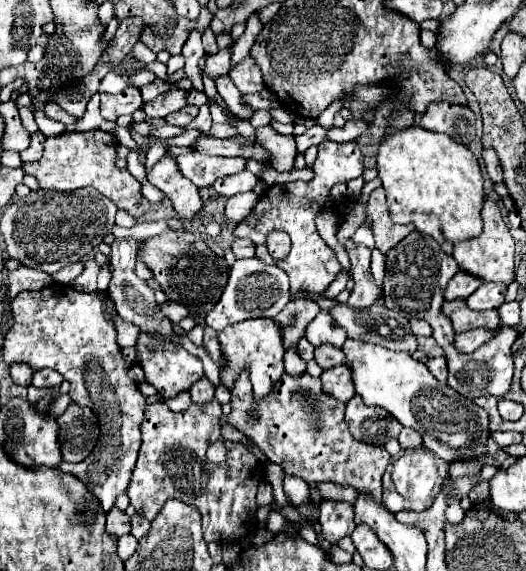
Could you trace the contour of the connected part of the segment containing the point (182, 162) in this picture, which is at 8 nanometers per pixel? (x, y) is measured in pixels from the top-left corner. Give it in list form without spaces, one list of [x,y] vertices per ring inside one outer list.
[[[185,153],[175,157],[179,171],[197,187],[209,187],[215,179],[245,169],[245,159],[239,157],[211,157],[199,153]]]

